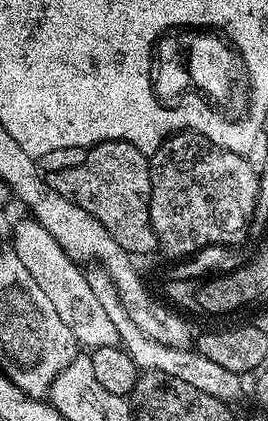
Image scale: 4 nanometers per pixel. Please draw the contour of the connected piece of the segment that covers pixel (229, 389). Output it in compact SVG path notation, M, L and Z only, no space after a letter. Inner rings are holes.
M102 271L91 273L89 280L101 307L105 307L105 315L109 315L109 319L113 319L113 327L117 327L121 348L130 355L138 369L141 371L165 371L165 375L174 375L176 379L185 379L189 383L193 383L193 387L197 387L197 391L205 391L205 395L213 395L213 399L221 399L228 403L235 403L235 400L242 395L244 378L238 373L221 367L218 363L205 359L205 355L201 355L198 348L173 347L149 339L149 335L145 335L145 331L141 331L141 327L137 327L137 323L133 323L133 319L129 319L125 307L119 302L115 285L108 279L106 273Z

